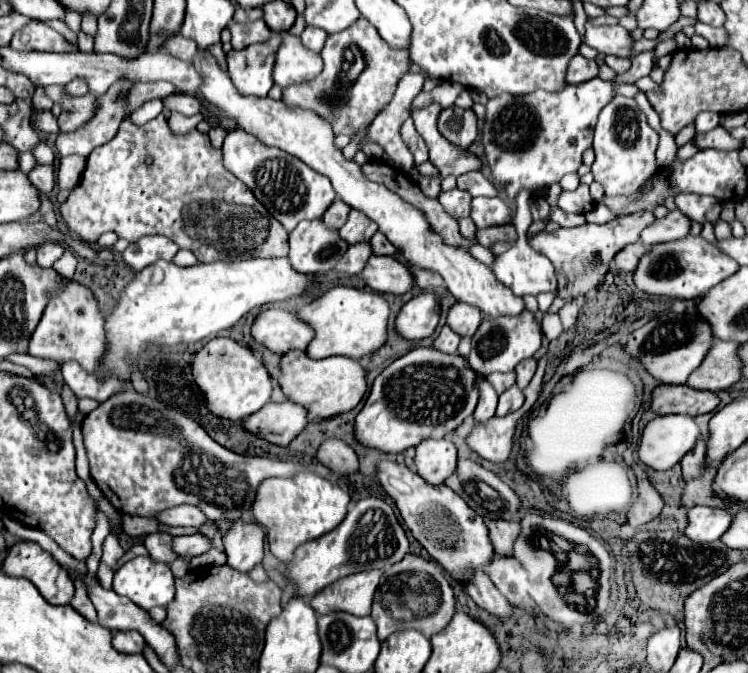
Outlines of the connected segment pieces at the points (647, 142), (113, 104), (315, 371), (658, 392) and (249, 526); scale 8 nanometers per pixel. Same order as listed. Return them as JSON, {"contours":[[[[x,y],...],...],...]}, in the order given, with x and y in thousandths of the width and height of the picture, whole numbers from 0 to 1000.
{"contours":[[[[825,141],[806,165],[801,168],[801,180],[795,189],[795,242],[790,257],[795,269],[809,278],[809,290],[844,290],[854,281],[876,254],[876,224],[881,215],[881,198],[865,183],[862,168],[852,159],[849,147]]],[[[159,120],[159,126],[151,126],[143,141],[130,144],[130,171],[100,198],[82,198],[76,204],[76,221],[82,233],[103,227],[116,233],[127,218],[148,210],[164,180],[164,162],[167,162],[167,138],[175,132],[172,120]]],[[[386,522],[376,530],[376,557],[373,575],[381,590],[392,599],[400,599],[410,608],[410,626],[426,629],[448,617],[469,611],[488,587],[488,548],[477,533],[467,530],[437,530],[437,533],[413,533],[408,522]]],[[[881,572],[873,581],[870,611],[878,617],[916,614],[932,620],[951,614],[961,602],[961,593],[951,581],[932,581],[918,572]]],[[[325,771],[309,774],[298,789],[298,810],[303,822],[303,837],[320,848],[333,848],[352,831],[352,783],[344,777],[328,777]]]]}

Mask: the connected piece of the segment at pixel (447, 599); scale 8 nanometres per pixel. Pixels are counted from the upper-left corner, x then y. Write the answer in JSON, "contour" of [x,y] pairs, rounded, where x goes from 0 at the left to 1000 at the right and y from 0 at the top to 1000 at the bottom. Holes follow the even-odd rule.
{"contour":[[[544,822],[539,834],[512,848],[507,875],[501,878],[496,917],[504,929],[507,952],[515,952],[523,941],[533,935],[555,935],[568,947],[579,947],[582,941],[592,938],[600,929],[606,911],[608,911],[608,884],[595,857],[595,848],[584,837],[568,837],[568,831]],[[517,899],[533,899],[533,908],[555,908],[555,914],[549,923],[528,923]]]}

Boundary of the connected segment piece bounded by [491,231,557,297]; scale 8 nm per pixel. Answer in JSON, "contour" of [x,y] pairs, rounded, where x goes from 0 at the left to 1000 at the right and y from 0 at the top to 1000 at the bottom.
{"contour":[[[702,343],[694,349],[689,364],[662,385],[656,397],[662,412],[678,423],[689,438],[721,438],[745,435],[745,412],[739,391],[710,370]]]}

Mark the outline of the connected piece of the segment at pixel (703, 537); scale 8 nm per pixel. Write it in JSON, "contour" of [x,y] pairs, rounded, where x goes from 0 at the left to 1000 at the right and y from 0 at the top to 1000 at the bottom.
{"contour":[[[926,753],[921,756],[918,771],[921,777],[913,792],[929,807],[953,807],[977,780],[977,762],[972,762],[969,756],[951,753]]]}

